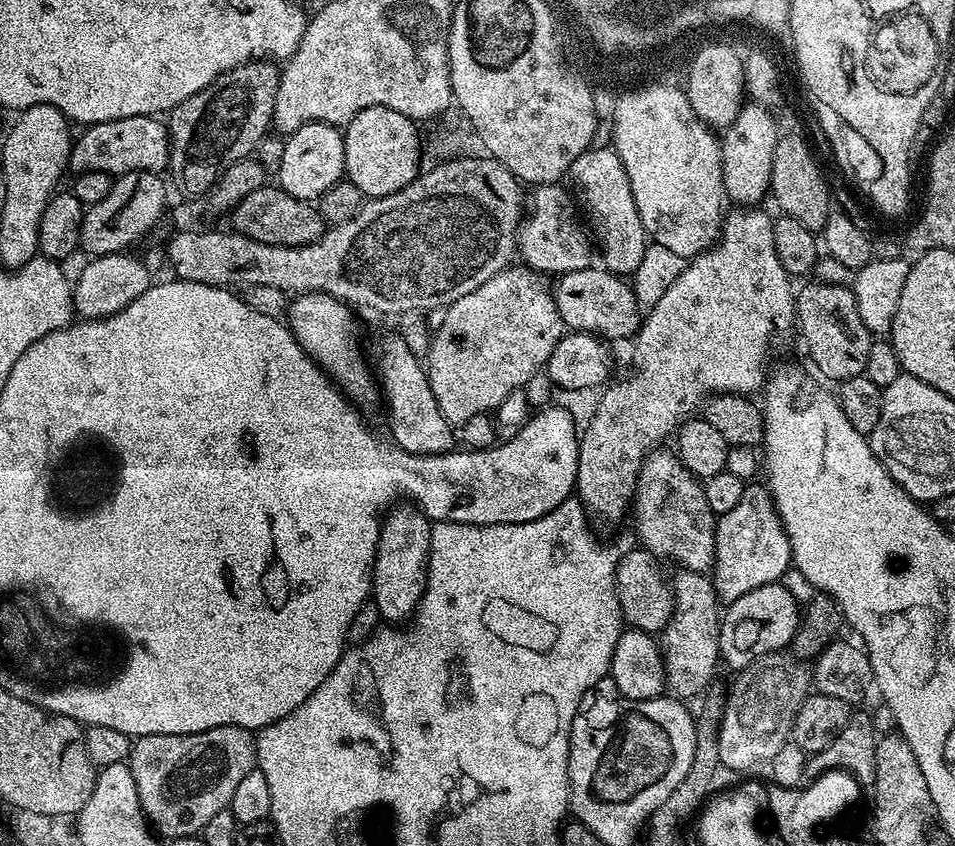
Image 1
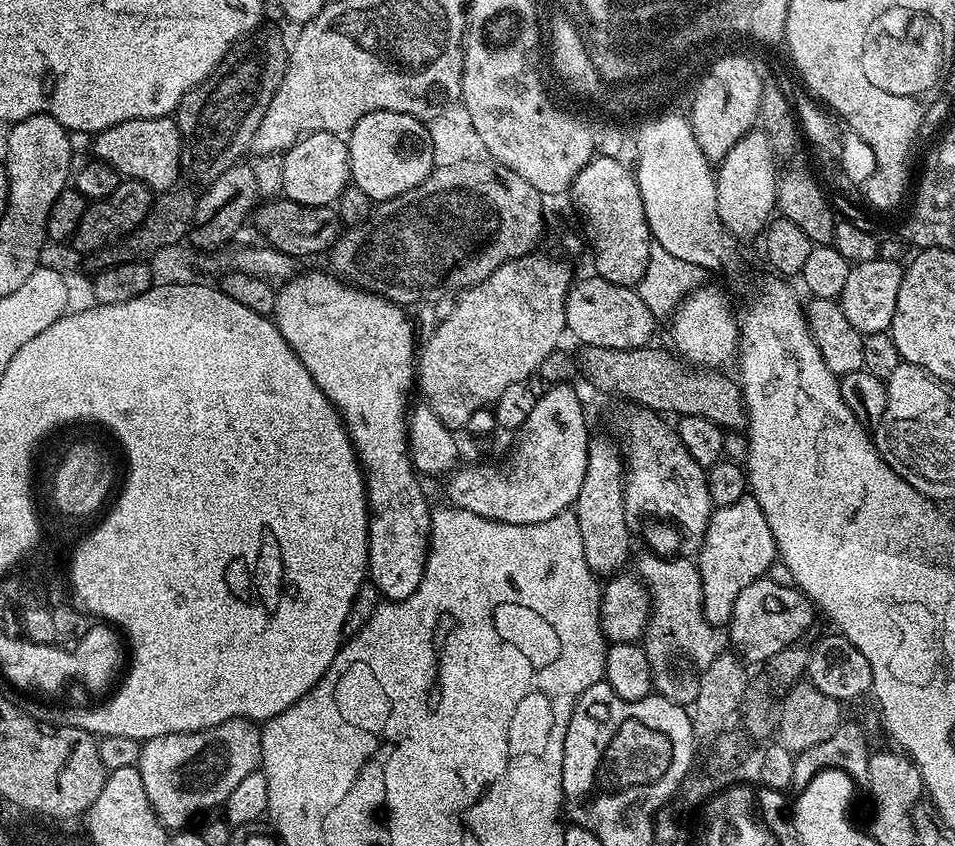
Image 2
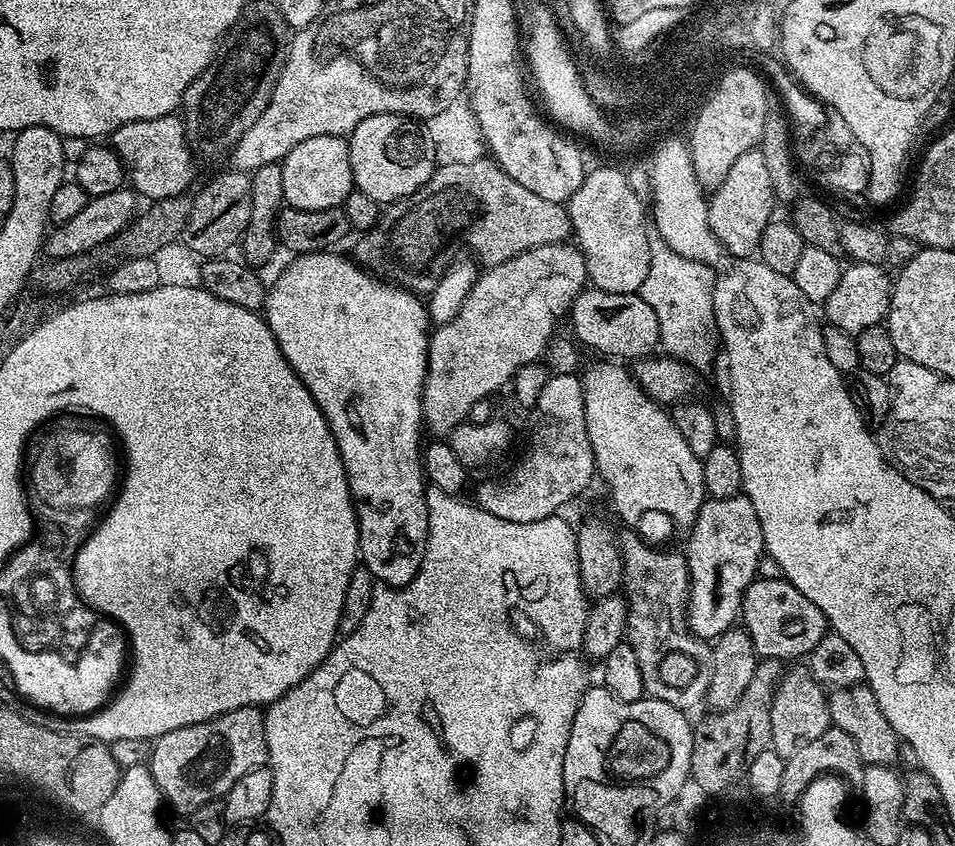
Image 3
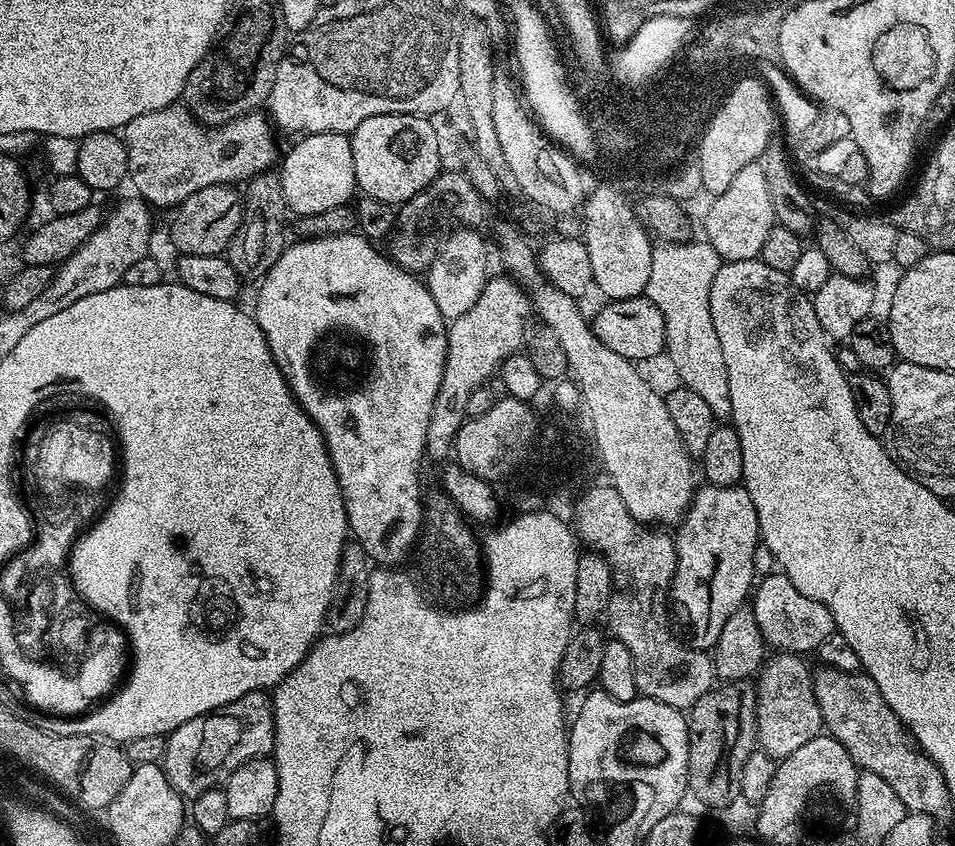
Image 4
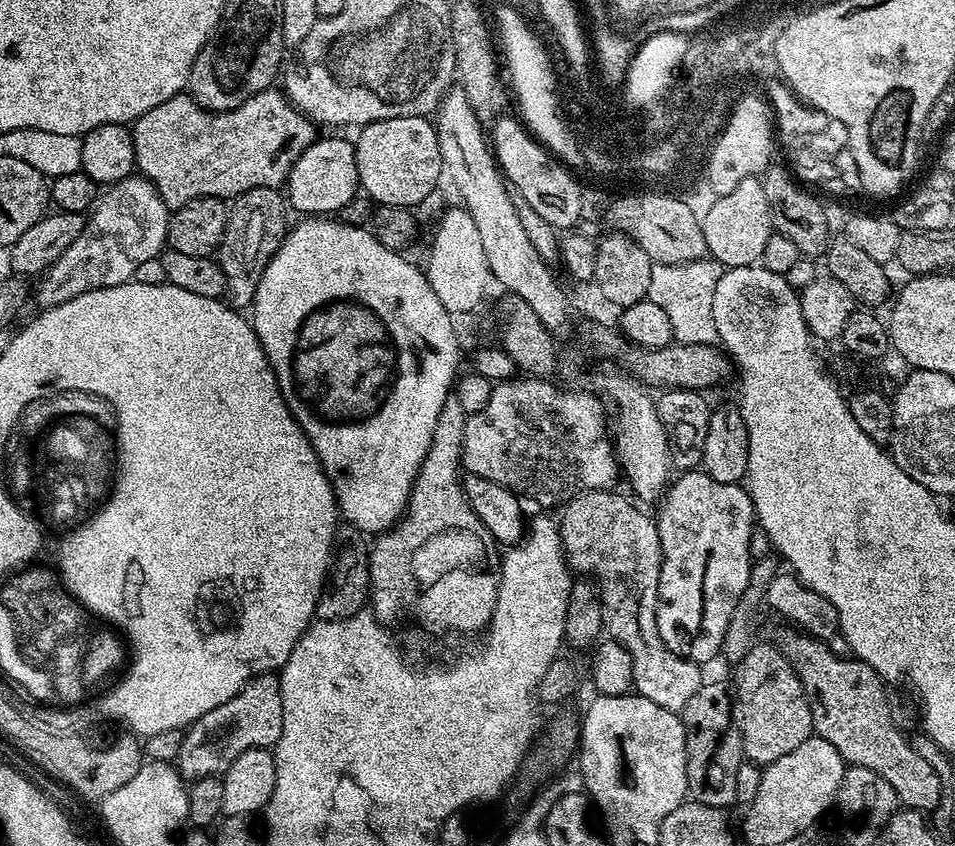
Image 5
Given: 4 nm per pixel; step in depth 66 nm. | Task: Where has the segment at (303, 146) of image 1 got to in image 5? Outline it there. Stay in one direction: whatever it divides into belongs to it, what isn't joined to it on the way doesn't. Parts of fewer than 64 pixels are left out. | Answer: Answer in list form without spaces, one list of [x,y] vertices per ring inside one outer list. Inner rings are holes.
[[[328,136],[325,138],[318,138],[306,150],[302,150],[302,154],[294,162],[294,166],[290,170],[288,179],[286,181],[286,200],[293,209],[304,212],[300,214],[311,214],[314,216],[323,216],[325,214],[338,214],[342,210],[342,206],[346,206],[346,202],[350,202],[350,198],[354,198],[361,191],[360,179],[358,178],[358,162],[356,161],[356,145],[351,139],[343,140],[340,136]]]

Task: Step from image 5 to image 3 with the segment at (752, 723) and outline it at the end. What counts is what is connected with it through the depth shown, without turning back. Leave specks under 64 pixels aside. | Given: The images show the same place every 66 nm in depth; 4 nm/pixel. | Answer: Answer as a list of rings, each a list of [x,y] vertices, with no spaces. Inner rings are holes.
[[[807,667],[792,668],[780,680],[776,693],[772,696],[772,709],[767,709],[770,718],[771,747],[781,756],[793,756],[806,742],[814,742],[814,738],[822,738],[826,730],[833,727],[828,709],[828,696],[822,685],[812,676]]]

